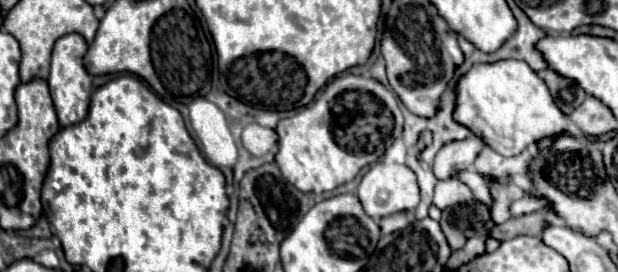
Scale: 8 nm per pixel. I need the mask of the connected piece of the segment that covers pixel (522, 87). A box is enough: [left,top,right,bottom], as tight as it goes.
[455,61,569,157]

